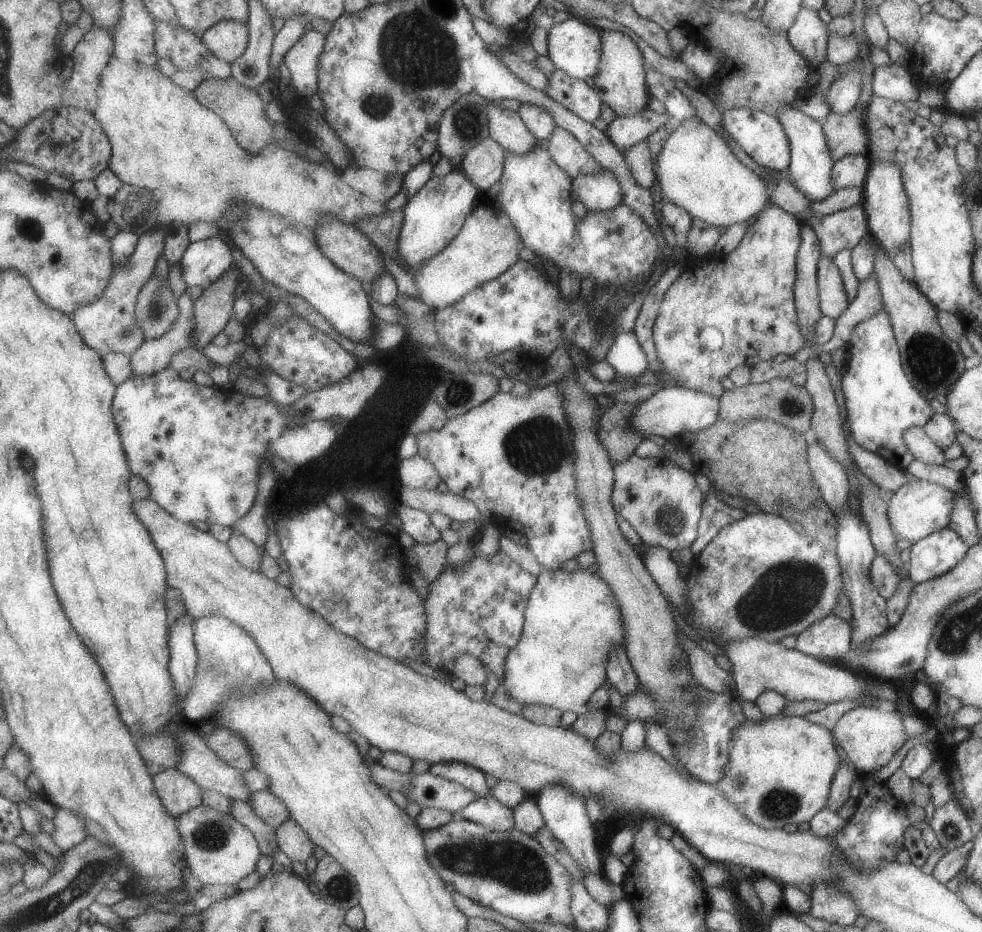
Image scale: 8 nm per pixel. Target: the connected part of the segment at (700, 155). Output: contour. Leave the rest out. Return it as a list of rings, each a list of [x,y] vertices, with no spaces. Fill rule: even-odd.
[[[696,117],[676,124],[669,134],[655,158],[655,176],[662,200],[673,202],[686,209],[692,218],[717,227],[746,222],[770,197],[765,180],[750,170],[711,127]]]

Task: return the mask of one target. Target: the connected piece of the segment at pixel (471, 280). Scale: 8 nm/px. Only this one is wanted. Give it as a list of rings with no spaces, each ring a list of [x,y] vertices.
[[[498,203],[491,206],[479,206],[468,217],[463,231],[454,239],[454,242],[442,254],[425,263],[419,271],[414,272],[413,276],[418,292],[420,292],[420,298],[437,312],[458,304],[475,288],[502,276],[512,266],[520,262],[522,260],[520,250],[523,247],[523,242],[523,236],[515,221]]]

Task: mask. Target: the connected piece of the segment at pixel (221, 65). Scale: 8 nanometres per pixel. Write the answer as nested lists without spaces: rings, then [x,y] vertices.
[[[157,18],[159,31],[157,34],[160,62],[157,67],[165,75],[171,76],[180,86],[195,91],[203,82],[210,79],[227,79],[233,75],[233,63],[222,60],[212,52],[205,40],[198,38],[196,32],[186,28],[177,29],[170,23],[160,21]]]

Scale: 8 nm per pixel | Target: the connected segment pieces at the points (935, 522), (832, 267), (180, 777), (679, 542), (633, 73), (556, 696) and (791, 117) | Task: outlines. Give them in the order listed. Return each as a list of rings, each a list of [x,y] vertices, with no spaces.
[[[922,479],[908,481],[899,488],[891,497],[890,505],[887,506],[891,529],[897,540],[905,539],[915,543],[941,528],[948,527],[953,507],[953,494],[948,487],[944,488],[937,483]]]
[[[821,254],[817,264],[817,285],[821,311],[836,320],[850,302],[840,269],[833,263],[833,257]]]
[[[178,767],[159,774],[155,777],[155,783],[165,808],[177,818],[204,802],[202,785]]]
[[[634,454],[615,466],[612,500],[616,512],[628,520],[644,545],[669,551],[688,549],[698,538],[697,526],[705,499],[694,477],[695,474],[685,471],[670,459],[642,458]]]
[[[602,30],[602,53],[599,70],[591,80],[591,85],[598,93],[602,104],[609,106],[617,117],[635,115],[648,107],[650,99],[647,89],[646,62],[642,51],[629,35],[618,30]]]
[[[591,568],[572,572],[545,569],[531,594],[527,608],[527,623],[522,642],[507,660],[508,674],[504,684],[518,700],[526,704],[546,705],[562,709],[565,713],[584,714],[590,710],[589,698],[607,681],[607,664],[611,652],[627,642],[626,625],[618,597],[610,585]]]
[[[782,107],[778,114],[775,114],[780,124],[784,127],[784,132],[788,137],[791,150],[791,163],[788,172],[796,188],[810,200],[821,201],[830,196],[833,190],[833,181],[831,180],[831,170],[834,161],[828,148],[827,138],[823,133],[823,126],[812,117],[806,115],[800,109],[793,107]]]

